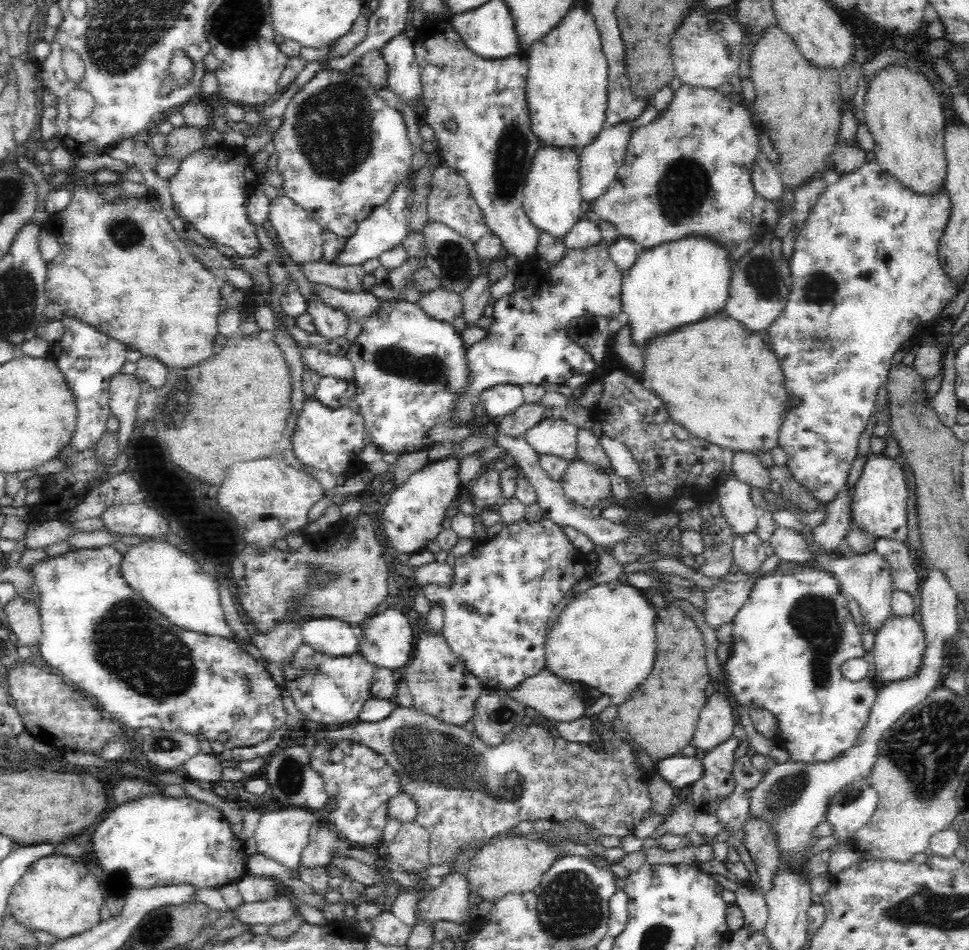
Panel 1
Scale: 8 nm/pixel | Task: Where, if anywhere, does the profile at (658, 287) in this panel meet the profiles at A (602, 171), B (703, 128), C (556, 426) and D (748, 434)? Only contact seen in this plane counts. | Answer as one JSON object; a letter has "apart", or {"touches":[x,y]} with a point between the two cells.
{"A":"apart","B":{"touches":[699,237]},"C":"apart","D":{"touches":[682,327]}}

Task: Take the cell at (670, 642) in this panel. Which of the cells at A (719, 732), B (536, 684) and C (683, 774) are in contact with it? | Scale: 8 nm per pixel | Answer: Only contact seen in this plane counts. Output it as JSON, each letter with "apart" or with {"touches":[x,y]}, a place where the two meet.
{"A":{"touches":[696,724]},"B":"apart","C":{"touches":[667,757]}}

